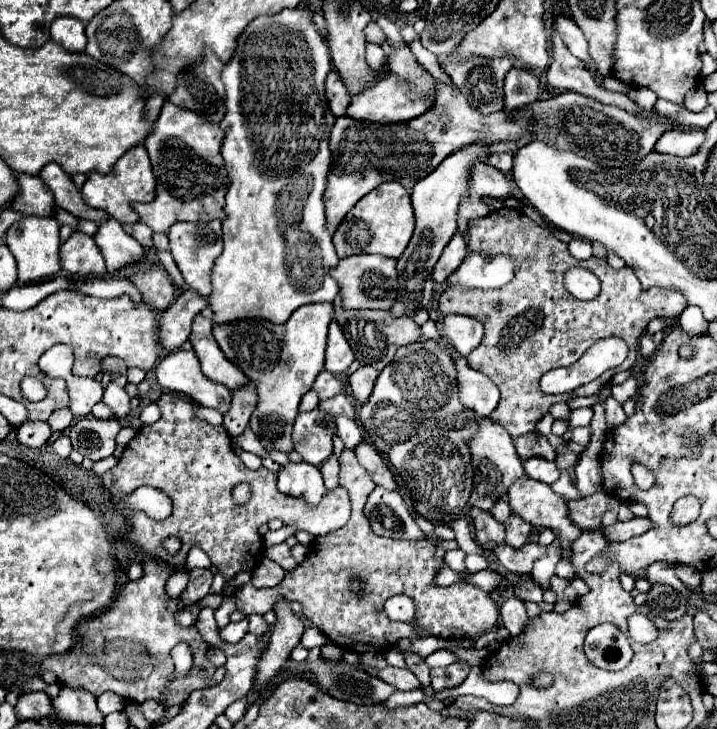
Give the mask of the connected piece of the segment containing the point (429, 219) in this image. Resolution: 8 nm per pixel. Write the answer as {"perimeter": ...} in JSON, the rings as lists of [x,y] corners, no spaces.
{"perimeter":[[[477,140],[451,156],[447,156],[435,172],[431,172],[427,178],[419,180],[413,186],[411,202],[415,210],[415,232],[411,236],[409,246],[405,248],[403,256],[397,260],[397,272],[399,272],[399,296],[391,308],[393,316],[413,316],[415,310],[425,308],[427,302],[433,296],[435,282],[431,280],[431,272],[435,262],[439,260],[445,244],[451,240],[451,236],[457,232],[457,210],[463,198],[467,198],[469,188],[469,174],[477,162],[485,162],[489,158],[489,140]]]}

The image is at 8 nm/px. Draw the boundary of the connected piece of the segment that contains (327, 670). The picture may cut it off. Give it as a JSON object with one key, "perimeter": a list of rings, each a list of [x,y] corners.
{"perimeter":[[[319,647],[309,650],[307,662],[313,678],[333,698],[367,706],[367,704],[381,704],[395,692],[391,684],[375,676],[369,676],[363,668],[353,668],[345,662],[339,664],[323,662]]]}

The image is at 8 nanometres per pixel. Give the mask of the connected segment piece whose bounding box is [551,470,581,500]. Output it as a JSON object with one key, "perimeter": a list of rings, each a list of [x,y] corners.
{"perimeter":[[[561,470],[561,478],[559,478],[551,488],[553,488],[557,494],[565,496],[567,500],[579,500],[579,498],[581,498],[579,492],[577,492],[577,488],[573,486],[573,482],[569,482],[569,476],[567,476],[565,470]]]}

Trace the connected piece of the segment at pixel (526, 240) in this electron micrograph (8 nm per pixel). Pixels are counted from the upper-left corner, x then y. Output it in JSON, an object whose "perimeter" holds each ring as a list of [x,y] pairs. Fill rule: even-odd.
{"perimeter":[[[501,208],[485,218],[475,218],[469,222],[469,228],[471,226],[501,226],[501,242],[505,242],[509,248],[507,254],[511,254],[517,264],[515,278],[501,290],[479,290],[451,284],[439,298],[439,310],[445,314],[447,306],[449,312],[467,314],[483,322],[485,336],[481,344],[467,356],[467,362],[477,372],[489,376],[501,390],[499,406],[489,418],[501,424],[513,438],[537,432],[539,420],[549,414],[549,408],[555,402],[569,400],[573,396],[597,394],[605,384],[611,382],[613,374],[629,370],[635,364],[639,356],[639,338],[645,332],[649,320],[675,318],[687,308],[683,294],[665,288],[643,290],[631,266],[615,270],[605,258],[589,258],[577,264],[589,268],[601,280],[601,292],[597,298],[577,300],[563,286],[563,274],[575,266],[577,260],[569,254],[567,244],[557,240],[549,230],[537,226],[525,214],[519,214],[511,208]],[[609,336],[617,336],[629,346],[629,356],[621,366],[607,370],[597,380],[567,394],[549,396],[539,390],[539,378],[545,372],[551,368],[575,364],[589,346]]]}

